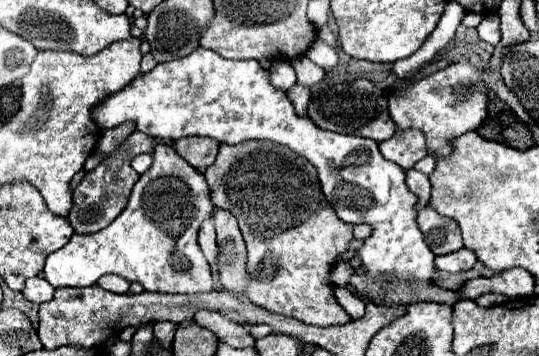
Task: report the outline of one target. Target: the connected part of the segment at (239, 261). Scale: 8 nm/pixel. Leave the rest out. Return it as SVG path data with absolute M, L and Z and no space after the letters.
M222 208L214 210L214 224L218 234L218 246L222 256L220 282L226 290L244 294L246 292L246 246L238 220Z

